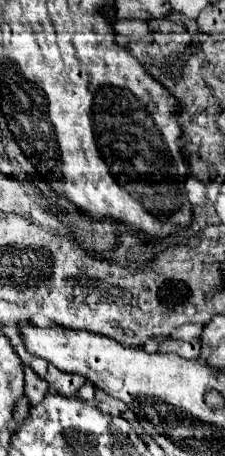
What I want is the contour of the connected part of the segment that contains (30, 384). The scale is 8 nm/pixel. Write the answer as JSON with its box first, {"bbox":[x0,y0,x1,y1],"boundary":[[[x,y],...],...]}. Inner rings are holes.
{"bbox":[25,365,49,405],"boundary":[[[25,365],[25,395],[29,397],[29,403],[35,405],[37,401],[43,401],[47,391],[49,391],[47,381],[37,377],[37,373]]]}

